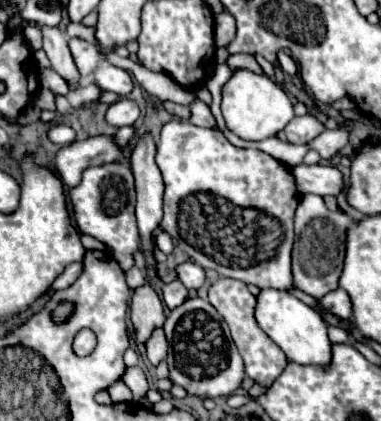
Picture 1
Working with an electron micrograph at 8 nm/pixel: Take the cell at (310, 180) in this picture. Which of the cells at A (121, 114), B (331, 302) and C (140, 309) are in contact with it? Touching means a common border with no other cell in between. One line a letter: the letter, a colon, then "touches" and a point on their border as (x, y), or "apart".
A: apart
B: apart
C: apart

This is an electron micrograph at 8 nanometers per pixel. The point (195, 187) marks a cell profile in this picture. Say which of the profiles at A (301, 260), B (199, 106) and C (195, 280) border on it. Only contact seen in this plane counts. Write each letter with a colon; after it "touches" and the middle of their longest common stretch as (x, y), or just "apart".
A: touches (290, 268)
B: touches (200, 126)
C: touches (195, 262)

